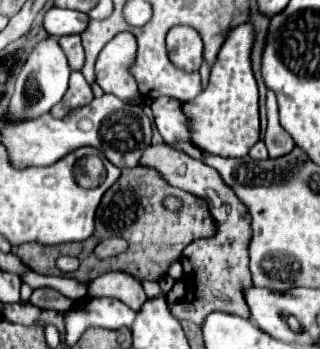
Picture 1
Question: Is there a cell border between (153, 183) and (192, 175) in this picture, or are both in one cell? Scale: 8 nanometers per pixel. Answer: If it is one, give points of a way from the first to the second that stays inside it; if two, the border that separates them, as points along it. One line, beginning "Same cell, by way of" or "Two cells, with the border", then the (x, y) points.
Two cells, with the border (138, 165), (145, 168), (153, 168), (165, 179), (167, 184), (189, 192), (189, 194), (194, 194), (198, 199), (203, 199), (207, 203), (209, 211)

